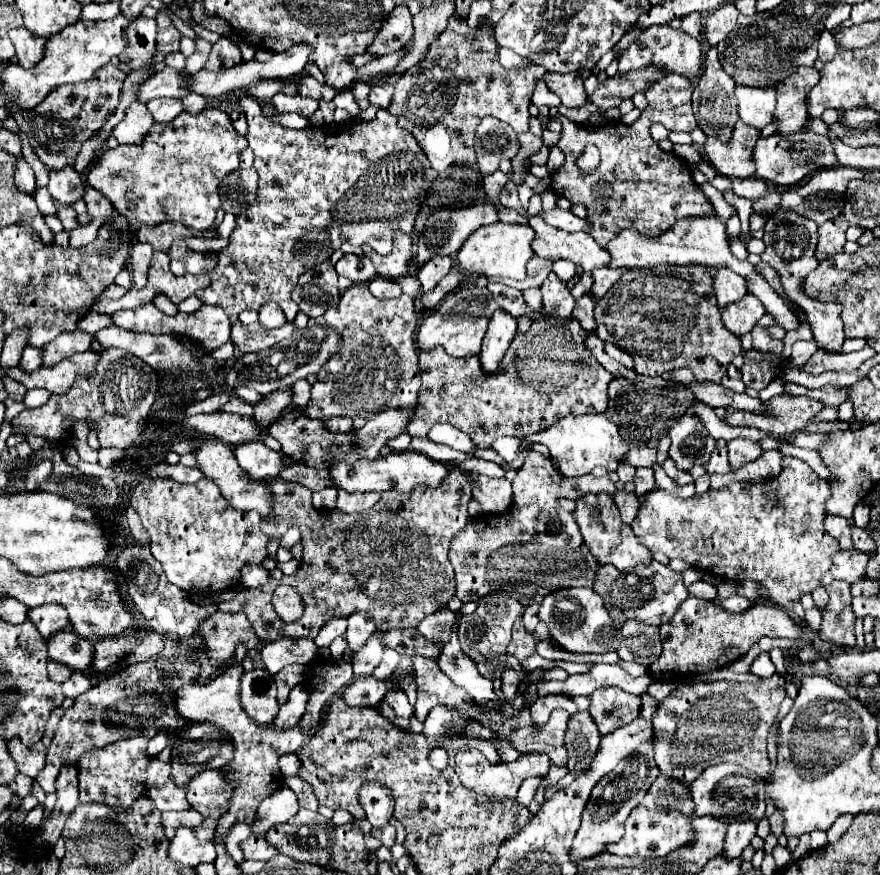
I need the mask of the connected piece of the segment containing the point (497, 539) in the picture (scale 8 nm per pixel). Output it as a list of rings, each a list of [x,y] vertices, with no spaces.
[[[532,450],[512,480],[512,488],[516,500],[510,510],[494,514],[494,522],[468,520],[466,528],[452,538],[448,560],[456,572],[456,596],[462,602],[478,602],[490,592],[530,598],[536,594],[548,596],[560,588],[592,588],[600,564],[586,548],[572,514],[558,506],[558,496],[584,496],[586,492],[606,490],[612,494],[616,488],[608,476],[564,478],[556,474],[546,456]]]

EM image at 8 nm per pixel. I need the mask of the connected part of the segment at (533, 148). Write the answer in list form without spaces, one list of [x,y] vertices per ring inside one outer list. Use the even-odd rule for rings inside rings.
[[[524,134],[524,136],[522,136],[522,148],[520,148],[518,156],[512,160],[512,164],[520,164],[520,166],[514,170],[514,176],[520,176],[520,174],[522,174],[524,164],[528,164],[526,158],[532,156],[532,154],[536,154],[536,152],[540,150],[540,146],[542,146],[542,140],[540,140],[540,138],[536,138],[536,136],[532,136],[532,134]]]

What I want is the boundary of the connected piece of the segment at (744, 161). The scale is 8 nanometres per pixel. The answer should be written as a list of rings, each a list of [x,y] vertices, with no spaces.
[[[738,120],[730,144],[722,144],[720,140],[714,140],[714,136],[708,136],[704,144],[704,152],[708,162],[714,164],[714,168],[722,176],[730,180],[752,178],[756,176],[756,164],[752,152],[758,138],[760,138],[760,130],[750,128],[748,124]]]

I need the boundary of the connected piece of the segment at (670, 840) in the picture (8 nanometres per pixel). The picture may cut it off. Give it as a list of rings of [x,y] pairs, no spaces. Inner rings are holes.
[[[658,778],[644,800],[640,802],[640,808],[630,812],[628,820],[624,823],[625,833],[618,844],[610,846],[612,854],[620,856],[638,856],[638,858],[664,858],[670,852],[694,844],[694,828],[690,824],[694,814],[694,802],[688,792],[688,786],[670,778]],[[668,806],[668,808],[664,808]]]

